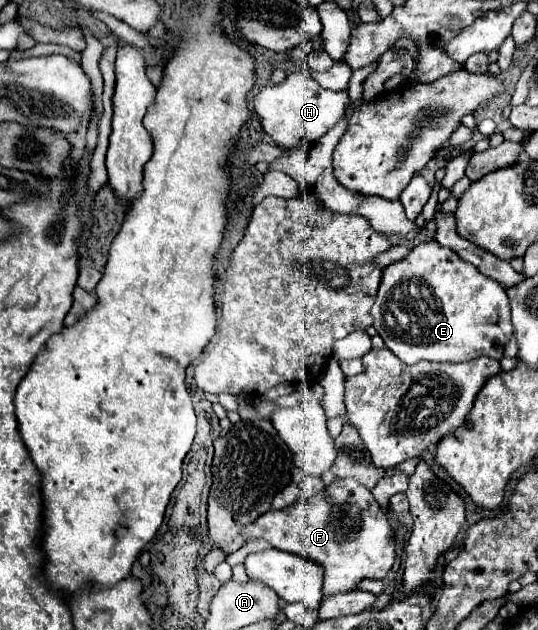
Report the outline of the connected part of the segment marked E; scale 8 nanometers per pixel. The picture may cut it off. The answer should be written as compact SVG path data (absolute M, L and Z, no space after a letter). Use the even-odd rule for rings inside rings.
M421 242L411 248L407 258L391 262L383 268L379 294L371 308L371 316L375 320L373 326L383 338L385 346L405 364L417 364L419 360L465 362L477 356L501 360L505 344L513 336L513 326L509 318L509 298L505 288L493 278L481 274L459 254L439 246L437 242Z

